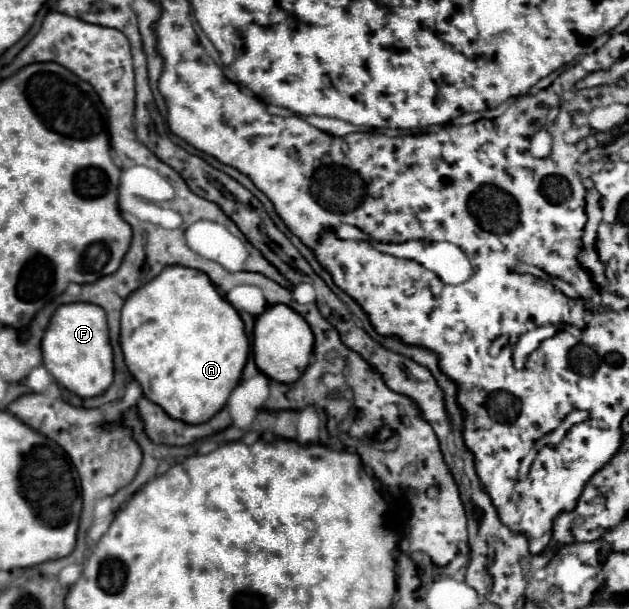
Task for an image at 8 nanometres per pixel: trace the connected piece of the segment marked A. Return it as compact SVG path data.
M182 265L164 267L160 275L126 299L122 307L120 345L126 367L142 385L144 395L158 403L168 415L186 423L206 423L226 405L232 389L240 383L250 351L240 313L220 295L206 273Z

